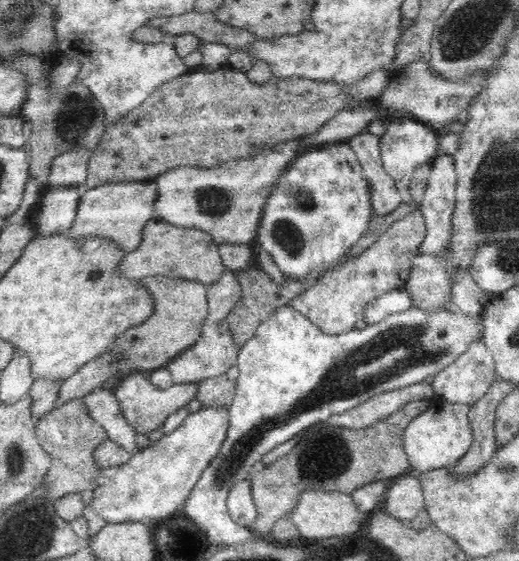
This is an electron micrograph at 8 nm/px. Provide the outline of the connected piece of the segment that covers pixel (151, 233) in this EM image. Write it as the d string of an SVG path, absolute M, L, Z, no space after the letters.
M153 217L145 224L141 243L137 249L126 253L118 267L118 273L129 279L143 279L153 275L182 277L189 281L200 281L203 285L217 283L226 270L213 236L203 229L171 225Z

